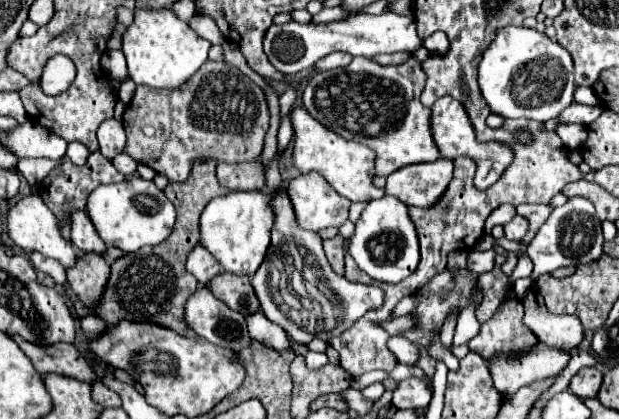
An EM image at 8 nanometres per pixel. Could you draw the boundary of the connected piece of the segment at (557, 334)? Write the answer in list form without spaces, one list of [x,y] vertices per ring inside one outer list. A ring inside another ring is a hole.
[[[530,290],[530,294],[522,300],[524,304],[524,326],[534,332],[540,344],[558,348],[564,352],[572,352],[578,348],[578,344],[584,338],[584,328],[574,316],[564,316],[564,314],[550,314],[542,302],[542,296],[538,290]]]

